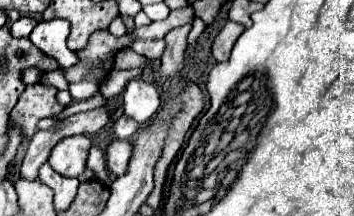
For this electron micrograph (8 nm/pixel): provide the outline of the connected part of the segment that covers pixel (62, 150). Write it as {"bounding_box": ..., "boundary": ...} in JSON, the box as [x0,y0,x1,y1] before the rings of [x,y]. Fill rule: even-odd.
{"bounding_box":[49,136,91,176],"boundary":[[[85,136],[63,138],[51,152],[49,164],[63,176],[79,176],[87,166],[91,140]]]}

